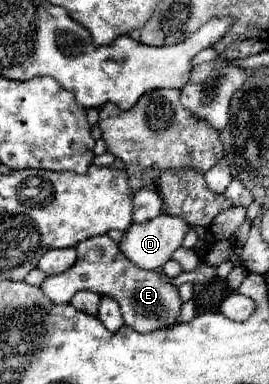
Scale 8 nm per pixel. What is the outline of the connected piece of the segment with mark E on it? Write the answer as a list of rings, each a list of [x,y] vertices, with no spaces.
[[[107,234],[87,238],[79,242],[75,250],[77,250],[77,262],[63,274],[47,276],[41,286],[41,290],[51,302],[67,304],[75,292],[85,288],[101,296],[115,298],[121,306],[125,324],[137,332],[151,332],[155,328],[175,324],[181,300],[179,300],[179,292],[171,284],[167,284],[165,276],[159,276],[153,270],[141,270],[135,264],[131,264],[131,260],[127,260],[121,254],[119,244],[113,242]]]

